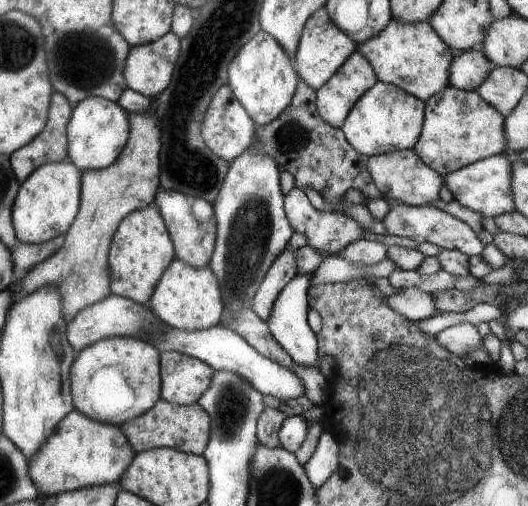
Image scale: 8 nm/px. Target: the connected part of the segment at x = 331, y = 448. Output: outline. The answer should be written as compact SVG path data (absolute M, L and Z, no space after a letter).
M326 430L321 434L315 451L304 465L311 485L317 490L340 464L340 446L336 436Z

